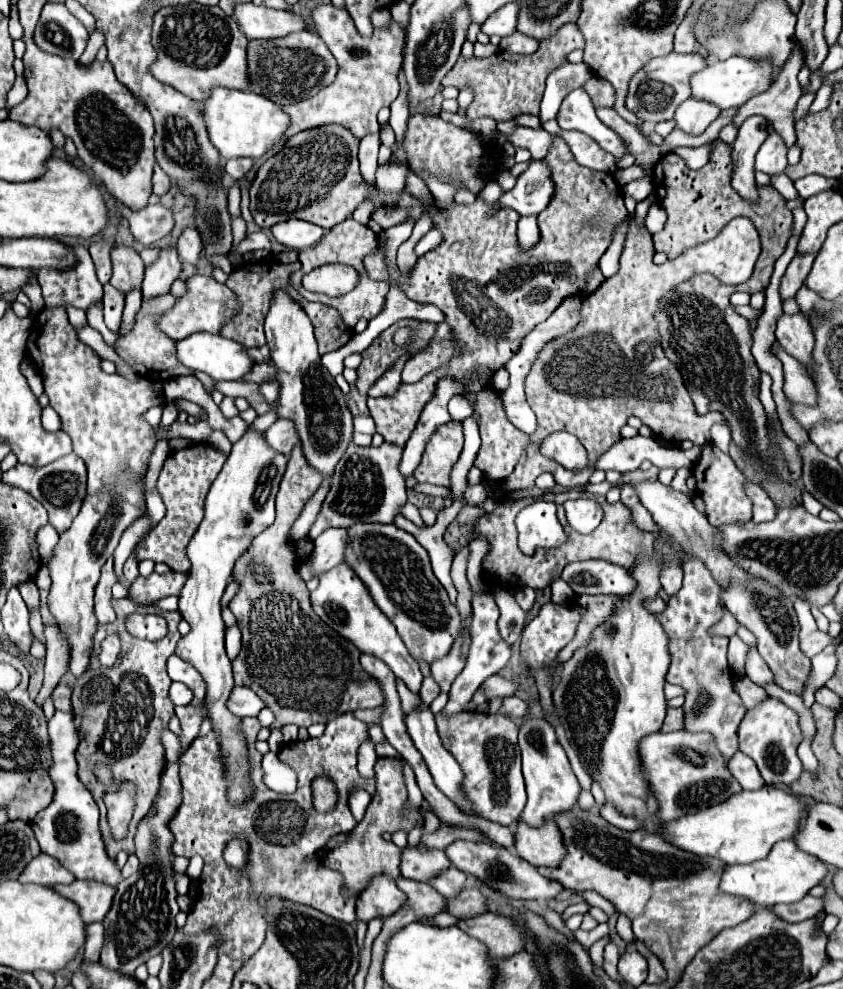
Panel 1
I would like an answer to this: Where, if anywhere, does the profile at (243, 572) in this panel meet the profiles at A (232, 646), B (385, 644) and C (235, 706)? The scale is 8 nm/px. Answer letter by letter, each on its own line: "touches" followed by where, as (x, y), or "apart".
A: touches (240, 641)
B: touches (331, 627)
C: touches (253, 691)

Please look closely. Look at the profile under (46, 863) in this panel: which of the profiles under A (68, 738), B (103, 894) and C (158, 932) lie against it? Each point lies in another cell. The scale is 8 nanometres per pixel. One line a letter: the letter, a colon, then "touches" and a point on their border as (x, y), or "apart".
A: touches (59, 863)
B: touches (63, 883)
C: apart

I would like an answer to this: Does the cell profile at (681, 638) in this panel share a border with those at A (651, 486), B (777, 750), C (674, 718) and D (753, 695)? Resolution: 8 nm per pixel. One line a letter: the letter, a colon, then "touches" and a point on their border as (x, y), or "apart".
A: touches (705, 567)
B: touches (737, 731)
C: touches (682, 717)
D: touches (739, 693)

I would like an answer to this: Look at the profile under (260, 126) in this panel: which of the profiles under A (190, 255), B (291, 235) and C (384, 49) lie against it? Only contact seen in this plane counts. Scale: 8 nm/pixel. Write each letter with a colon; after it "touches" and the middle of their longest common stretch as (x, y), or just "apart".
A: apart
B: apart
C: touches (288, 120)

